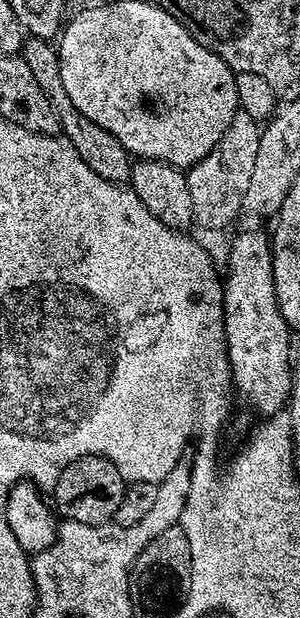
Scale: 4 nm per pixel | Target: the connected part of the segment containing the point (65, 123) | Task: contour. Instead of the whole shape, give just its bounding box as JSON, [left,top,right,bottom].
[23,47,131,184]

